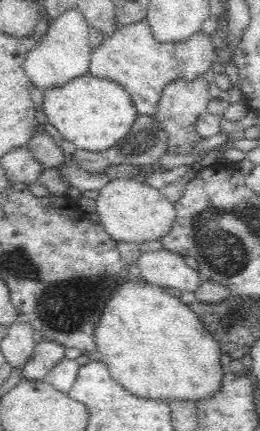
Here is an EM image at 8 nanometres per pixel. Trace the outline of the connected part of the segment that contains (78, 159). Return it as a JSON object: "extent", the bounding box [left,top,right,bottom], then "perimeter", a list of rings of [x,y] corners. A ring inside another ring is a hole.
{"extent":[74,115,168,174],"perimeter":[[[138,115],[132,131],[128,133],[128,138],[120,141],[114,147],[110,147],[102,153],[92,153],[90,151],[83,151],[82,149],[76,150],[74,153],[74,161],[80,168],[86,170],[91,174],[100,173],[109,166],[114,165],[131,165],[131,166],[144,166],[149,164],[156,164],[158,159],[168,152],[168,133],[159,127],[159,122],[156,116]]]}

